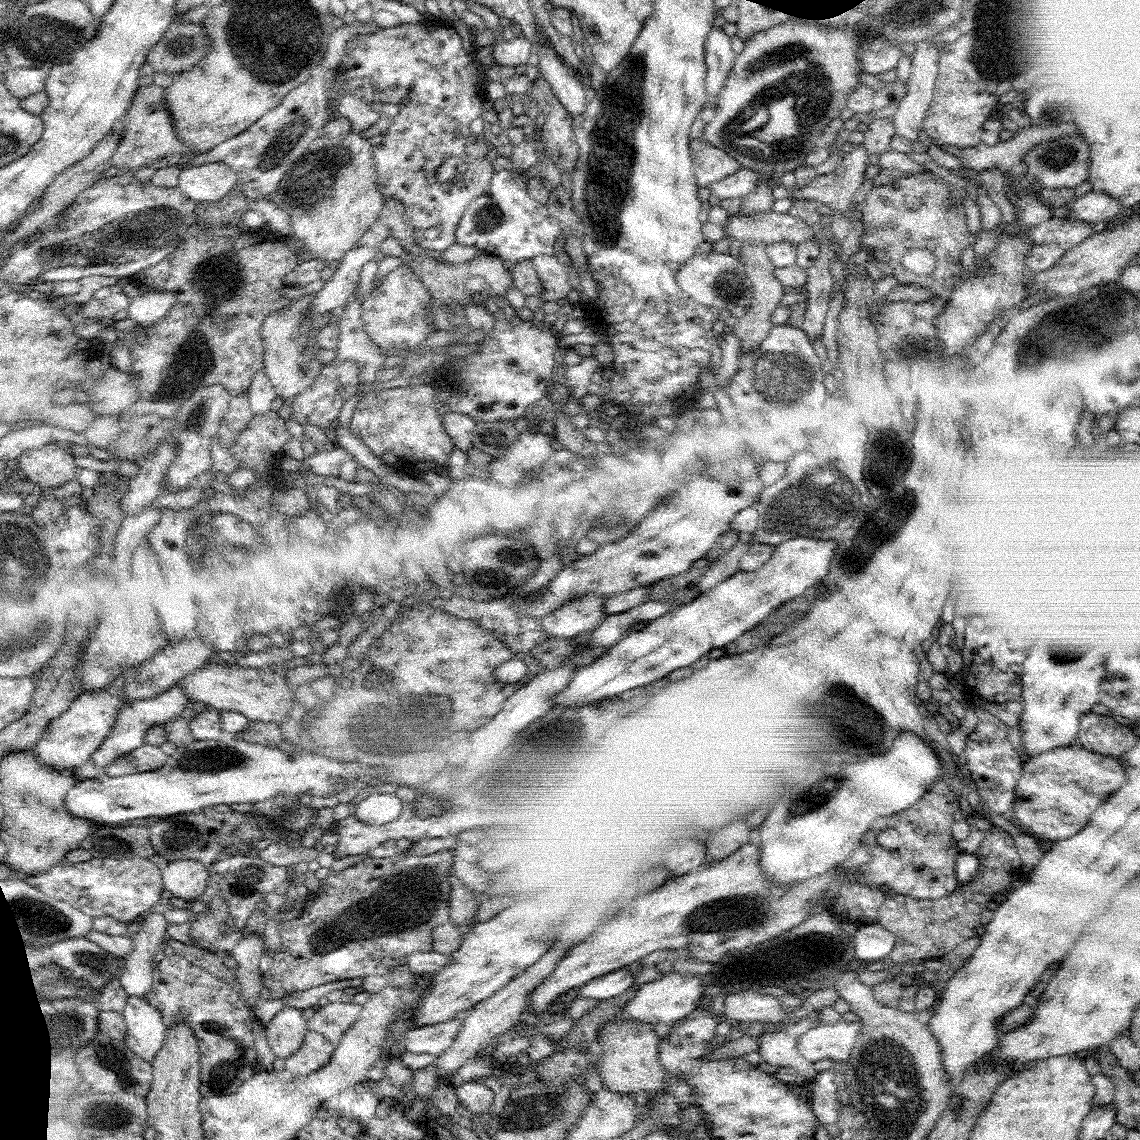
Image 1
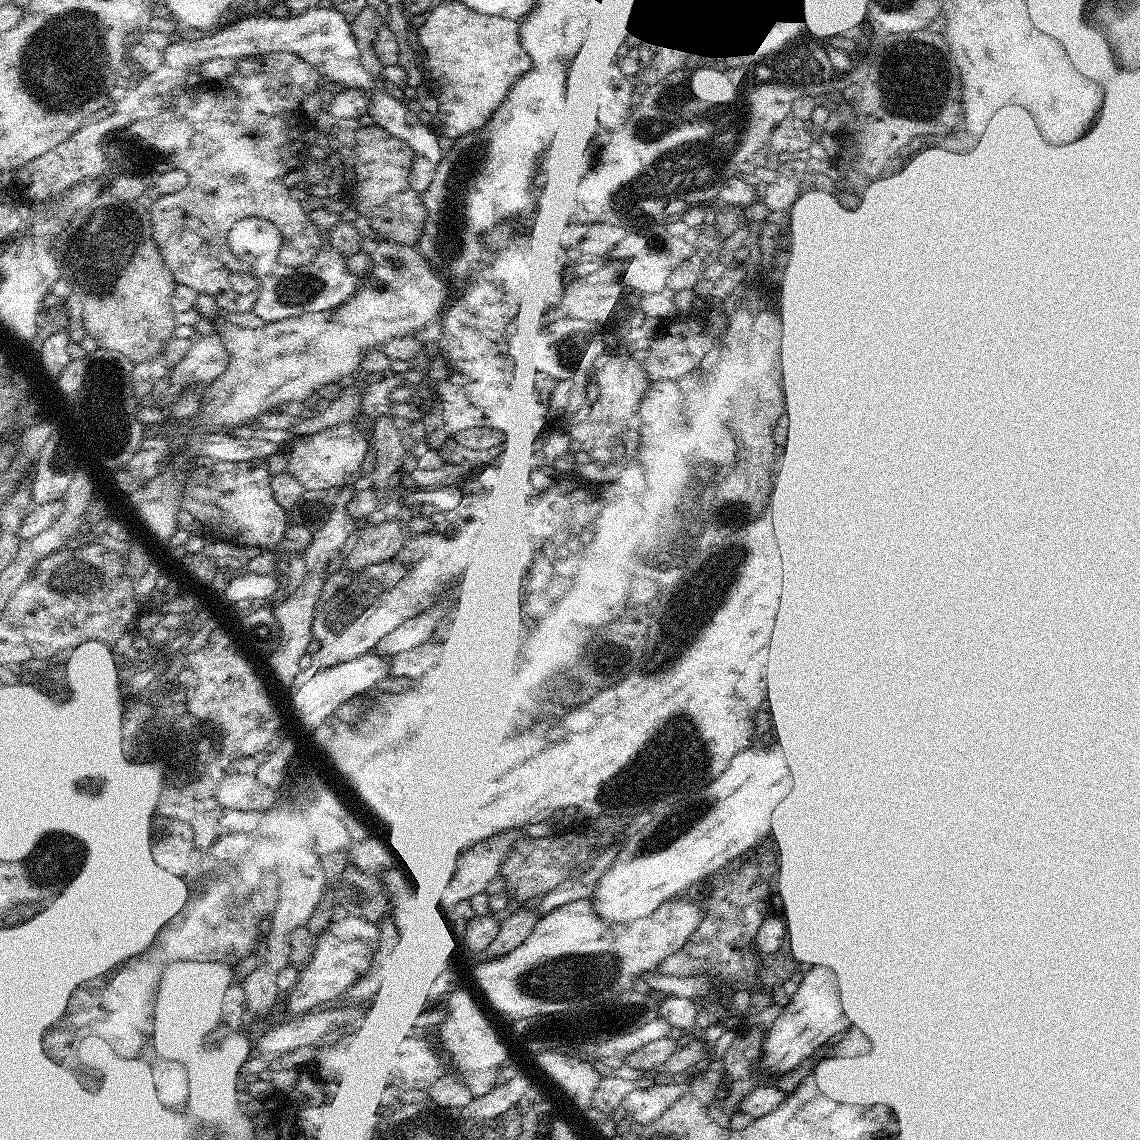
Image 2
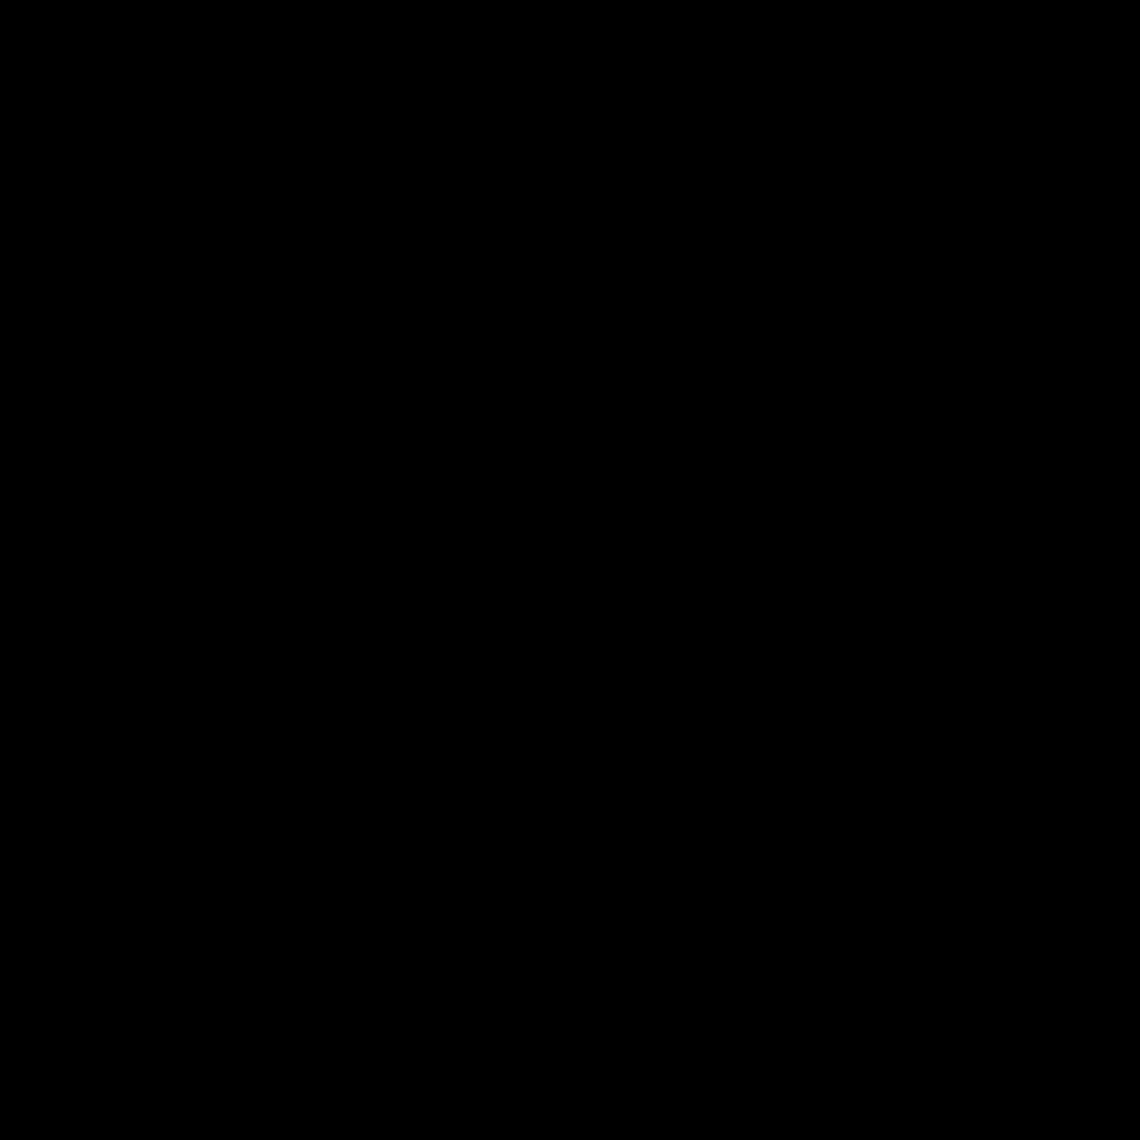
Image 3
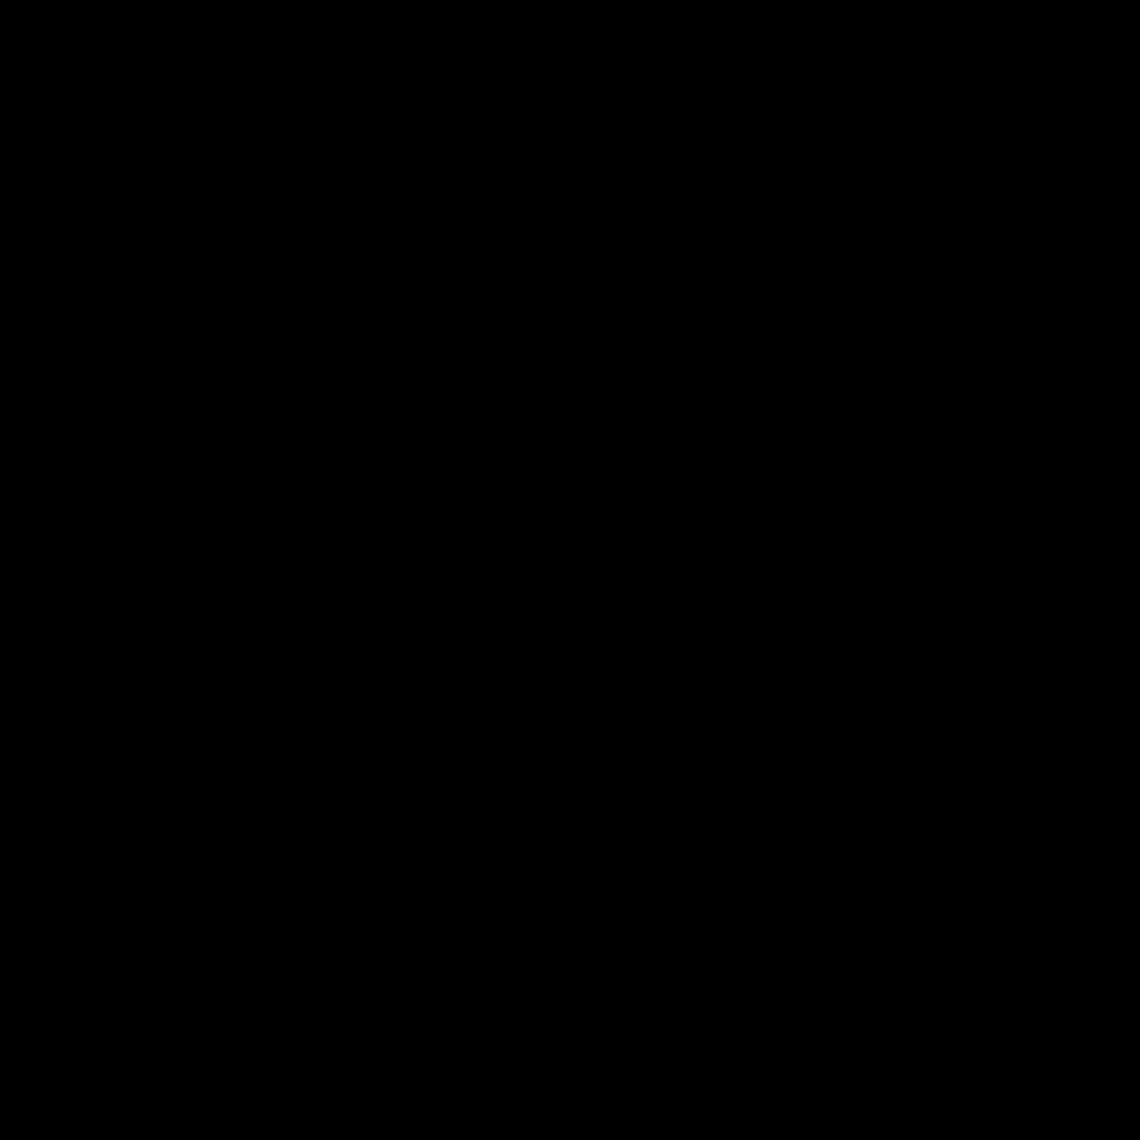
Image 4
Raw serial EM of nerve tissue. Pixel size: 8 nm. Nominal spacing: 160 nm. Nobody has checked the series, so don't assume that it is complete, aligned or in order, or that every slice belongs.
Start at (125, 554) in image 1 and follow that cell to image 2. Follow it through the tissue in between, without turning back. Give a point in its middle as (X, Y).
(43, 517)

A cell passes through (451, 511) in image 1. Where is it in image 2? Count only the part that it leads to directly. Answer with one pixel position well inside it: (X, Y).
(254, 587)

